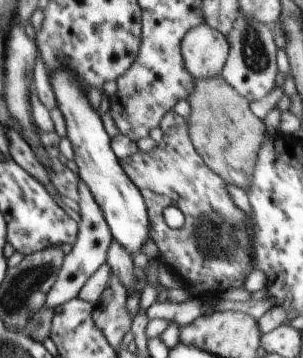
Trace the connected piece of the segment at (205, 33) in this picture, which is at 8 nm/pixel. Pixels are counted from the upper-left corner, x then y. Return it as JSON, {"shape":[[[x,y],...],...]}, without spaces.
{"shape":[[[206,22],[194,27],[183,40],[185,64],[196,79],[222,75],[230,52],[227,36]]]}

